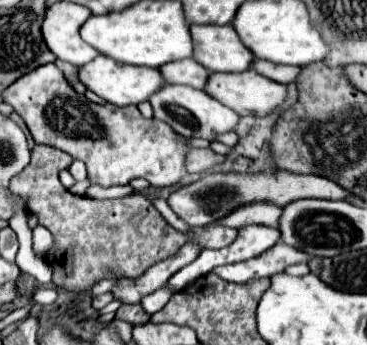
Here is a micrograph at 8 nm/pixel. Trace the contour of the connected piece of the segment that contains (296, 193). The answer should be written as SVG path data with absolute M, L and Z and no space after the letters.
M279 171L277 175L239 175L239 173L209 173L197 183L181 187L171 193L167 199L169 207L191 227L203 227L209 221L215 221L245 201L271 201L275 205L287 205L297 199L349 199L351 193L341 189L337 183L317 175L295 175L289 171Z

